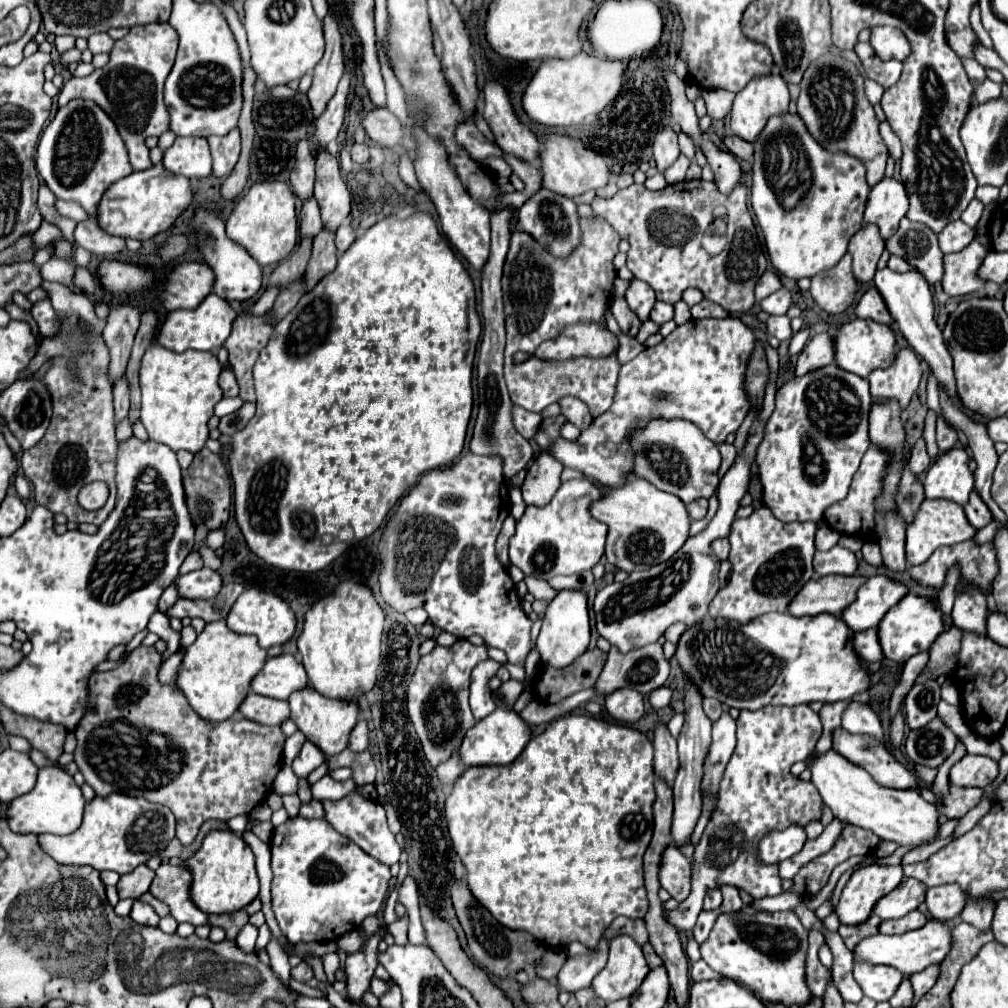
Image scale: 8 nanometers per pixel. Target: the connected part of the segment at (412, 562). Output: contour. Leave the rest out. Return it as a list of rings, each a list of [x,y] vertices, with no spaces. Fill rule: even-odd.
[[[466,452],[454,464],[442,470],[426,472],[402,498],[398,510],[390,516],[384,528],[378,544],[382,564],[380,590],[386,604],[390,604],[394,610],[406,612],[410,608],[424,608],[436,628],[446,630],[456,638],[470,638],[472,634],[478,634],[484,638],[486,646],[504,650],[510,664],[524,668],[532,642],[532,622],[522,610],[510,574],[500,566],[494,552],[496,536],[500,534],[502,522],[510,510],[510,498],[502,470],[504,464],[500,456],[478,456]]]

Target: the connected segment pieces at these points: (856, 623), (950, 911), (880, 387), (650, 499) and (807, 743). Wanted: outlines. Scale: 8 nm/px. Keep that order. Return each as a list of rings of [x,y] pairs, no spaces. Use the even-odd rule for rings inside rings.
[[[886,574],[872,576],[860,590],[858,600],[840,616],[852,632],[862,632],[880,624],[882,616],[908,594],[908,586]]]
[[[956,884],[928,888],[926,892],[926,906],[928,912],[938,920],[952,920],[956,918],[966,904],[966,894]]]
[[[898,350],[898,356],[890,368],[870,372],[868,380],[872,402],[880,404],[886,400],[898,400],[900,408],[904,410],[910,404],[912,394],[918,390],[920,378],[920,360],[914,350]]]
[[[626,474],[626,480],[618,488],[600,486],[600,498],[590,504],[590,514],[608,524],[606,560],[624,572],[636,572],[666,562],[688,538],[688,512],[674,494],[654,488],[650,482]]]
[[[808,704],[794,708],[766,706],[758,710],[740,710],[736,726],[738,742],[720,782],[718,806],[694,852],[694,888],[678,908],[664,912],[664,920],[678,932],[694,928],[706,890],[716,888],[718,884],[744,888],[752,898],[782,894],[784,888],[782,880],[778,880],[778,866],[764,866],[756,858],[758,842],[774,828],[786,828],[792,822],[804,826],[806,822],[820,818],[822,798],[818,796],[818,790],[812,782],[804,782],[790,772],[794,762],[810,756],[822,734],[818,714],[812,712]]]

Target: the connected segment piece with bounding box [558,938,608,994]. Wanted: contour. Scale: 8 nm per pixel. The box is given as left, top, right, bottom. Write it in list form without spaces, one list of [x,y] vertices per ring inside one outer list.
[[[604,938],[594,948],[594,956],[570,956],[558,974],[558,988],[570,994],[588,988],[594,976],[604,968],[606,958],[608,958],[608,942]]]

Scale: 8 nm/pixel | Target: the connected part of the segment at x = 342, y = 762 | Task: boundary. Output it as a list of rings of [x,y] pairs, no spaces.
[[[344,750],[338,756],[330,758],[328,766],[348,766],[352,770],[352,780],[358,786],[362,786],[362,784],[374,784],[374,778],[376,778],[376,766],[374,766],[372,754],[368,750],[364,750],[360,754]]]

